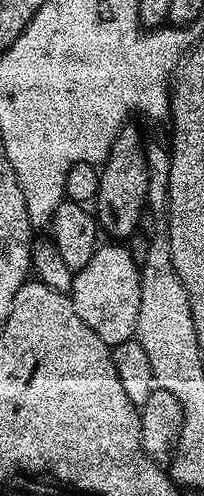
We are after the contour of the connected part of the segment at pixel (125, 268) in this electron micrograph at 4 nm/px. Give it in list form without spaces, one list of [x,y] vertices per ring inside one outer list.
[[[108,242],[99,245],[88,264],[75,273],[69,296],[76,314],[113,348],[137,333],[141,287],[141,269],[132,260],[130,250],[125,245]]]

